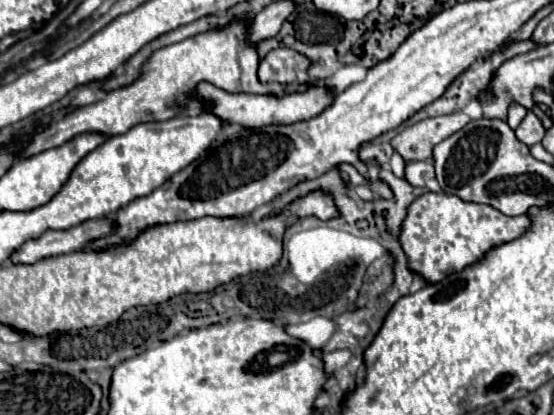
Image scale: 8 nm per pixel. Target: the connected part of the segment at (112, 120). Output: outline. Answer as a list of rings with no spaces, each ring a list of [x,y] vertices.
[[[232,17],[226,25],[208,29],[194,37],[188,37],[180,43],[172,43],[166,47],[156,49],[140,69],[140,75],[134,83],[124,85],[120,89],[108,91],[96,103],[78,107],[74,111],[56,115],[48,129],[38,133],[30,145],[24,149],[20,157],[30,157],[40,151],[58,147],[72,137],[88,131],[98,131],[106,135],[120,135],[126,133],[130,127],[144,123],[144,121],[164,121],[176,115],[198,115],[204,113],[202,103],[190,103],[186,109],[180,105],[184,97],[194,91],[200,81],[216,83],[220,89],[228,89],[230,93],[292,93],[296,89],[306,89],[304,83],[294,85],[262,85],[258,81],[258,47],[248,41],[252,21],[244,17]]]

